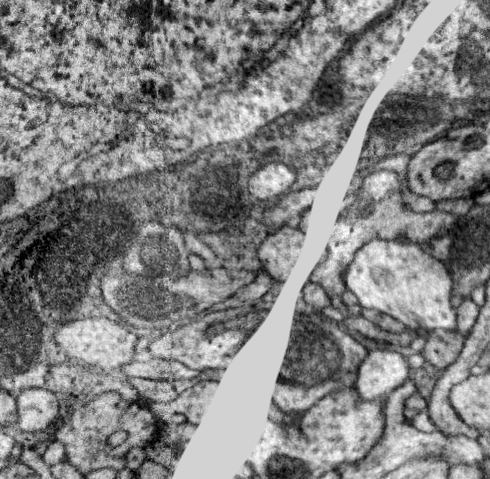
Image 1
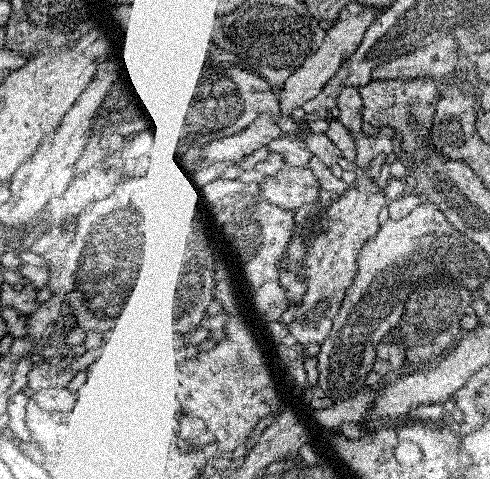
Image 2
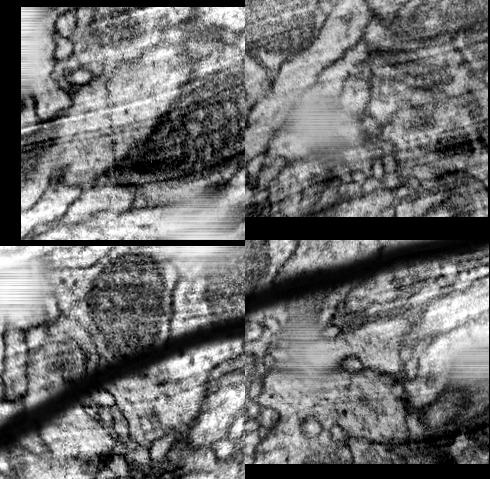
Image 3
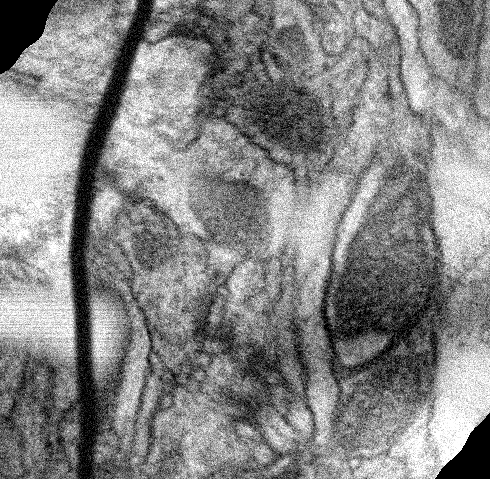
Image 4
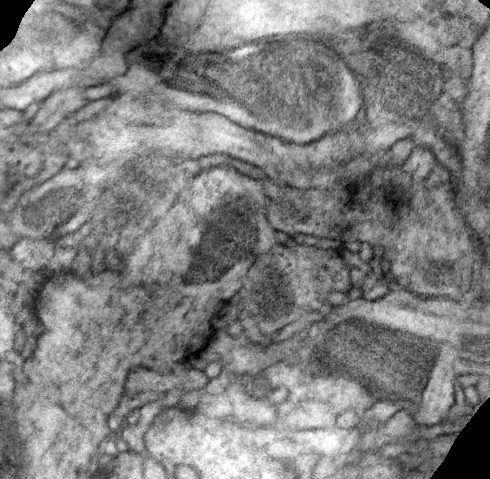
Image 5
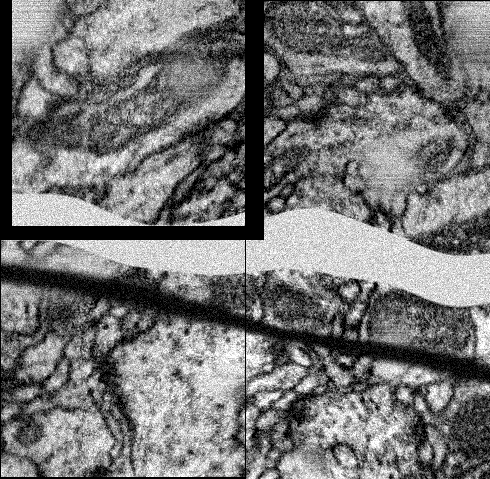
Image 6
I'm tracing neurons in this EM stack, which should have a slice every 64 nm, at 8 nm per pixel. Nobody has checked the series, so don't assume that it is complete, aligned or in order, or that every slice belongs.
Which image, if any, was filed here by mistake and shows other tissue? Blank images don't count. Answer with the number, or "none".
1

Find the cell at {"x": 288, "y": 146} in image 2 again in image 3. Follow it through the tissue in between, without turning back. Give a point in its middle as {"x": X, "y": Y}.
{"x": 289, "y": 145}

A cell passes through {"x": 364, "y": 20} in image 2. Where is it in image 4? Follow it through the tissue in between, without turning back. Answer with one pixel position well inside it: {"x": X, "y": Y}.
{"x": 328, "y": 192}

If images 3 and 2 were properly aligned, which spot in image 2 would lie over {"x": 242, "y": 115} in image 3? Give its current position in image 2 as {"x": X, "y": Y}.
{"x": 214, "y": 100}

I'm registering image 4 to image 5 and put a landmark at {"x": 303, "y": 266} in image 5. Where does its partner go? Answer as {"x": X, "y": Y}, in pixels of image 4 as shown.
{"x": 190, "y": 287}

